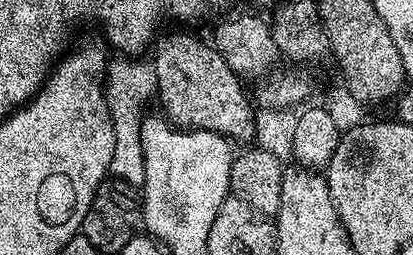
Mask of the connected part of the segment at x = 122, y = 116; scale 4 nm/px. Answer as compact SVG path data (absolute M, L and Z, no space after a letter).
M115 56L107 63L107 72L103 95L109 108L109 116L113 120L115 143L113 144L113 160L110 173L122 178L133 188L142 187L145 180L145 156L141 148L141 124L145 117L143 105L154 99L157 94L157 76L150 61L142 62L139 56Z

